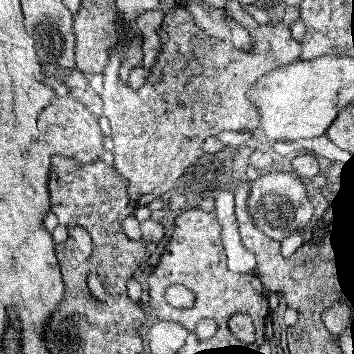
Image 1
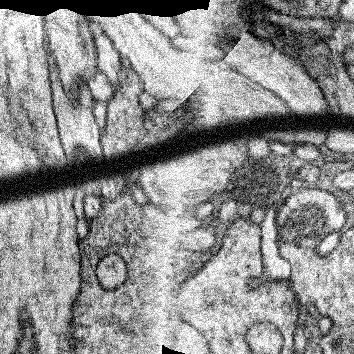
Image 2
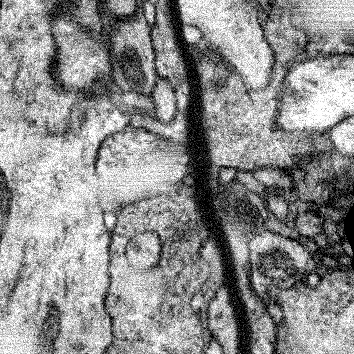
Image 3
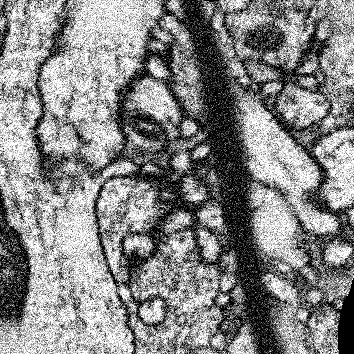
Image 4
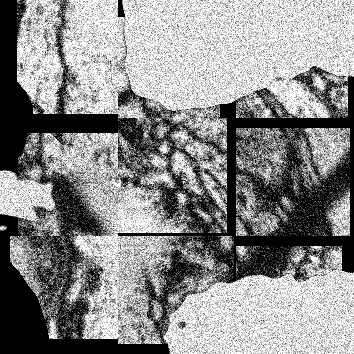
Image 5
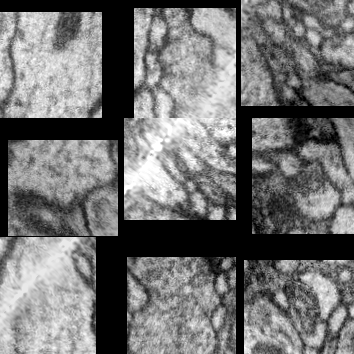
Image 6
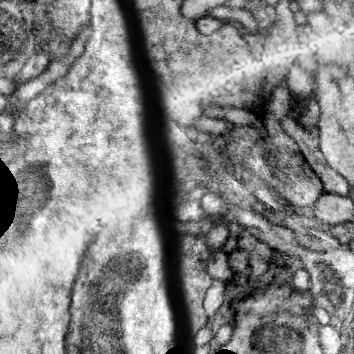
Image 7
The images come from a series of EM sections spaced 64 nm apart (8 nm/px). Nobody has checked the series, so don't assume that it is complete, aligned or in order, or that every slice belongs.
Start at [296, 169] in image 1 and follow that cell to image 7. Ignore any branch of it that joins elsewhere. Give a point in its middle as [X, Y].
[334, 209]

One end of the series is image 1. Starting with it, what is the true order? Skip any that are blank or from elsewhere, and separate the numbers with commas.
1, 2, 3, 4, 5, 6, 7

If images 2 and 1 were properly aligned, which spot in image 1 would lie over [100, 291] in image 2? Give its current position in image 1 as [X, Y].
[92, 304]

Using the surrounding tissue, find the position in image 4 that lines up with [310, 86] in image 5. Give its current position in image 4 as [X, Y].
[258, 97]

